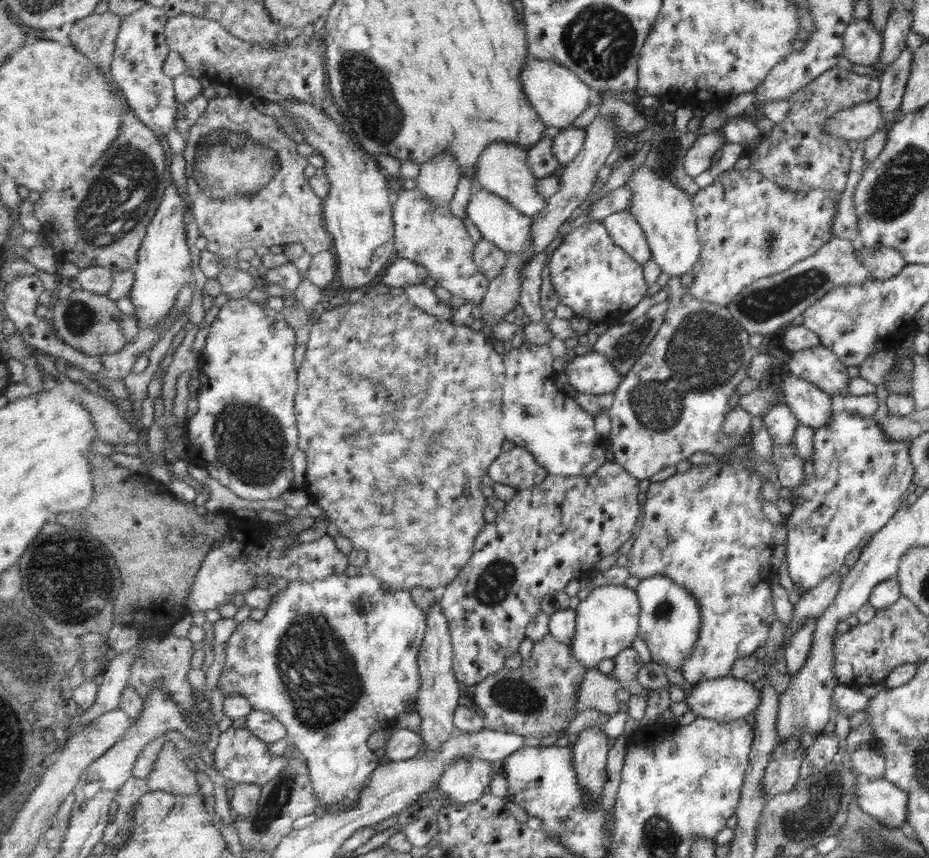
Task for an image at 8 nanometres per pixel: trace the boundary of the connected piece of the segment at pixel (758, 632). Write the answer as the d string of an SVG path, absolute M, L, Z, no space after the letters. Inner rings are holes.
M731 453L717 457L714 463L693 465L692 469L689 469L687 472L676 472L674 475L671 475L663 481L650 483L648 490L646 491L646 502L644 504L645 517L642 521L643 526L636 534L636 541L634 542L630 553L627 555L628 564L626 568L631 572L633 577L638 577L641 580L653 576L665 575L673 579L675 583L679 583L681 587L689 589L689 591L696 596L696 599L699 600L699 605L701 605L700 637L697 641L692 657L690 659L685 659L682 666L682 676L691 686L699 684L701 680L729 676L731 674L732 664L737 659L751 656L757 648L764 646L765 639L767 638L768 626L776 620L770 590L771 580L775 576L776 571L772 569L771 563L769 562L772 554L772 532L774 528L773 524L764 517L759 492L761 492L761 482L759 482L759 478L757 478L757 474L751 474L741 462L733 460Z

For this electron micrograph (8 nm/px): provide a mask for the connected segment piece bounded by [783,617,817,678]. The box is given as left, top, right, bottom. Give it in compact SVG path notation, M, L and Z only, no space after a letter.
M813 617L807 619L791 635L789 644L784 648L783 658L785 659L787 675L790 678L799 672L799 669L804 665L805 659L808 658L815 630L815 622L817 622L817 619Z

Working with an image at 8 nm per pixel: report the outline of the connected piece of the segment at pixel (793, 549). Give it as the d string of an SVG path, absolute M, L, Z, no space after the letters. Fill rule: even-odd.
M833 412L829 420L821 425L819 428L812 429L812 455L802 461L803 476L801 482L793 490L793 509L791 513L783 521L786 530L786 544L785 544L785 564L787 565L787 572L789 579L793 586L797 588L795 592L798 596L811 588L818 587L825 578L833 573L837 573L840 567L844 564L844 559L853 549L861 549L871 539L871 535L877 532L890 518L891 515L904 503L904 495L913 487L912 476L913 467L909 458L909 442L892 441L885 436L885 433L880 429L880 426L873 420L873 417L861 418L860 416L851 414L850 412Z

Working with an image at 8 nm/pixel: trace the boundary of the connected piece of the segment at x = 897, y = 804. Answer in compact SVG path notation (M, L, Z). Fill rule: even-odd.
M861 779L854 786L857 806L877 823L899 828L905 822L906 794L885 779Z

